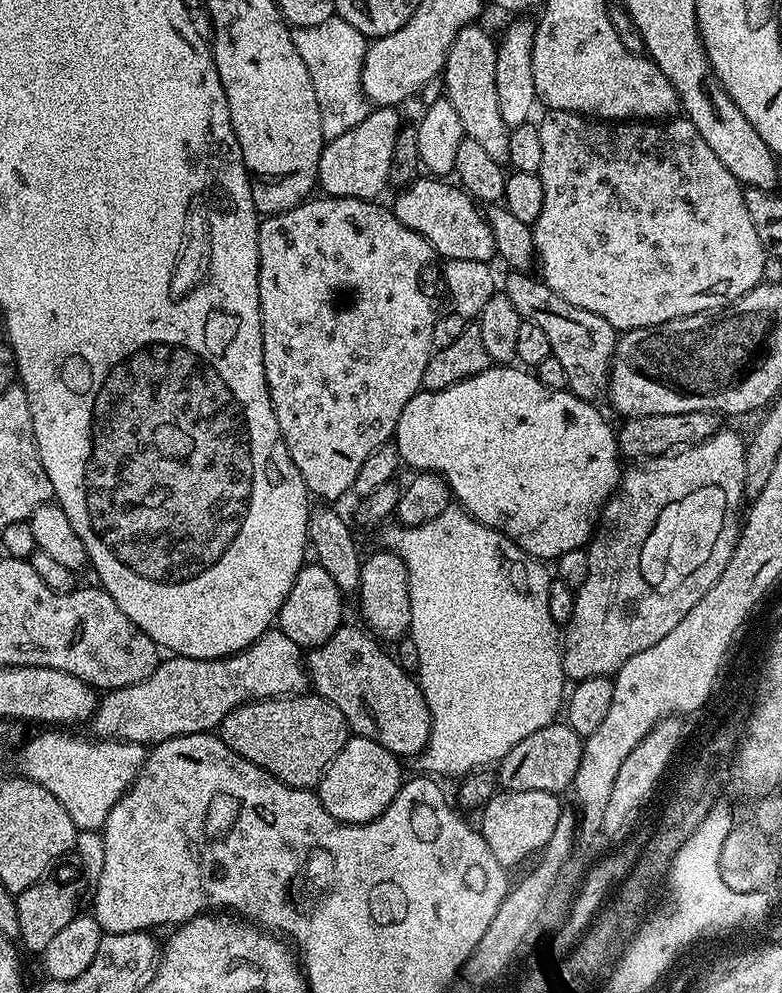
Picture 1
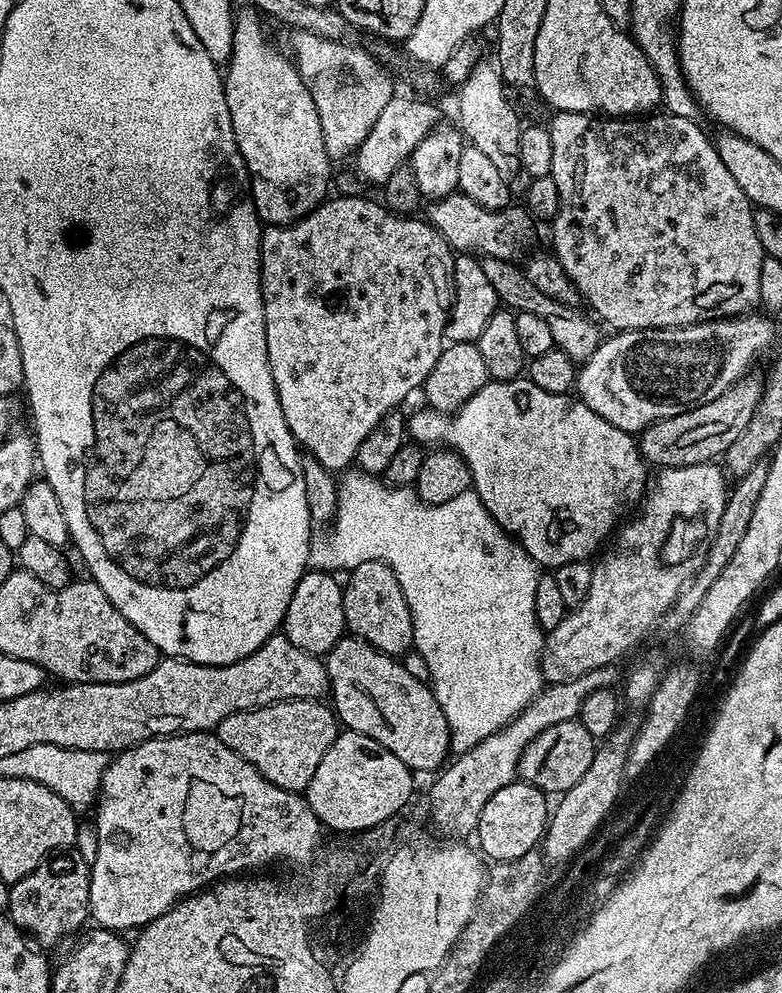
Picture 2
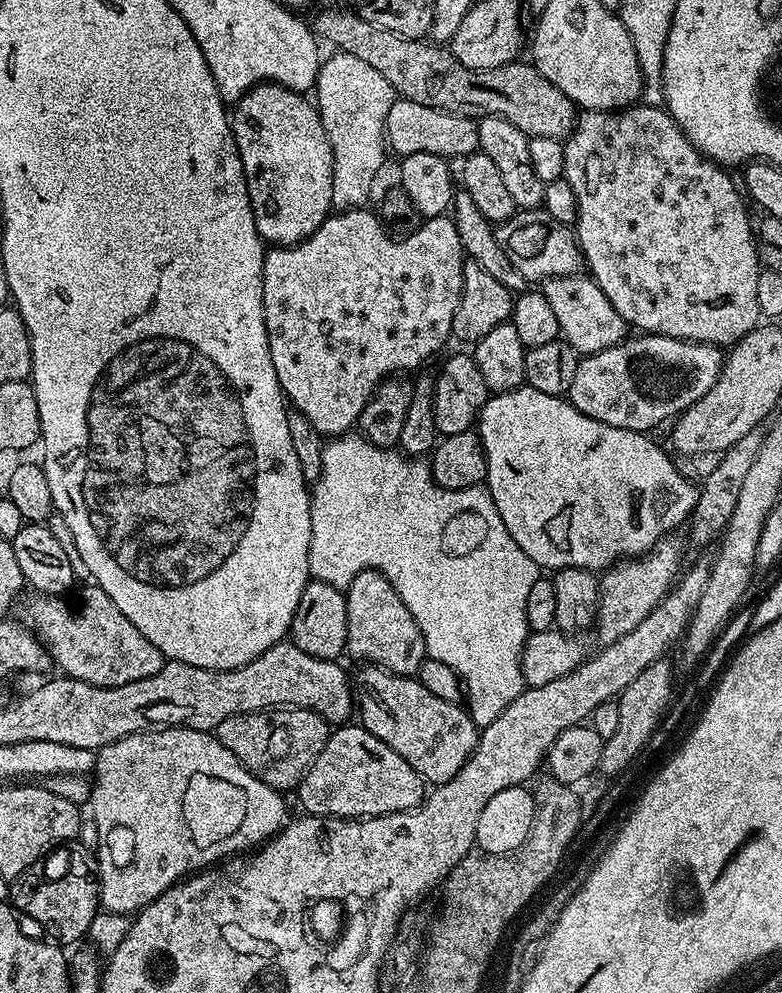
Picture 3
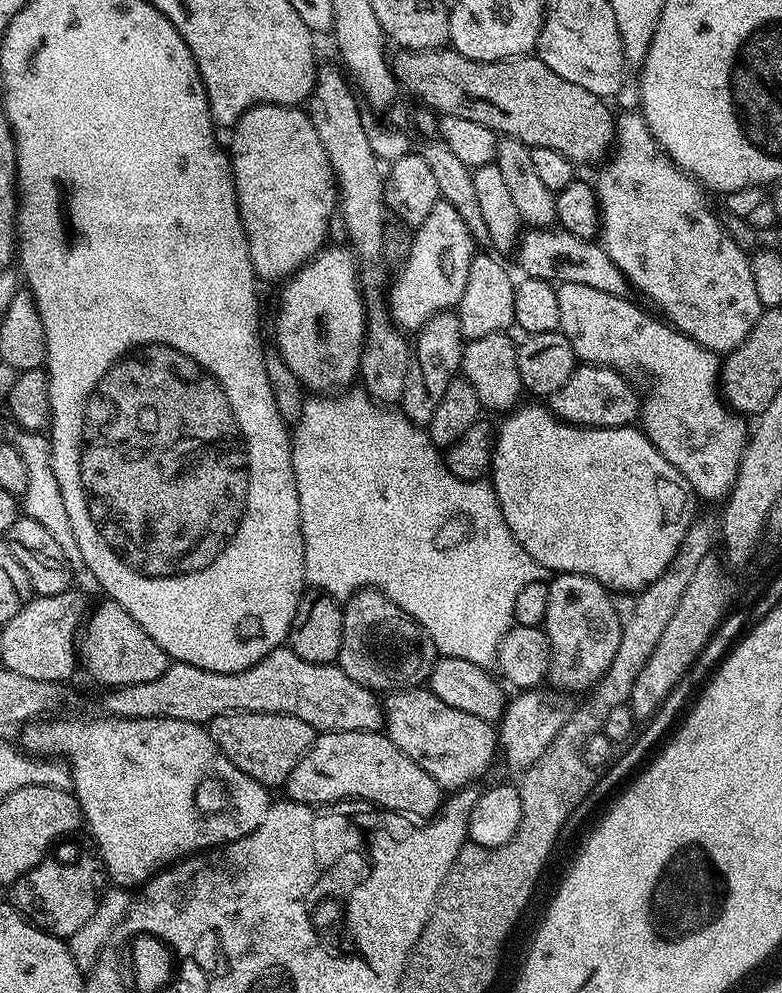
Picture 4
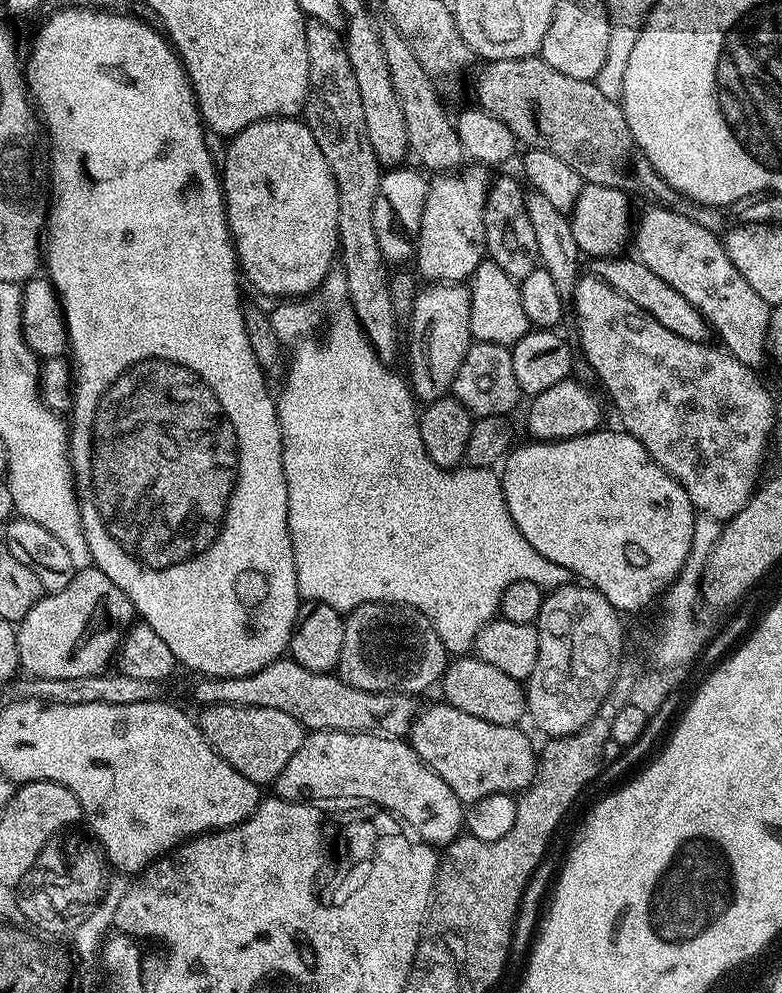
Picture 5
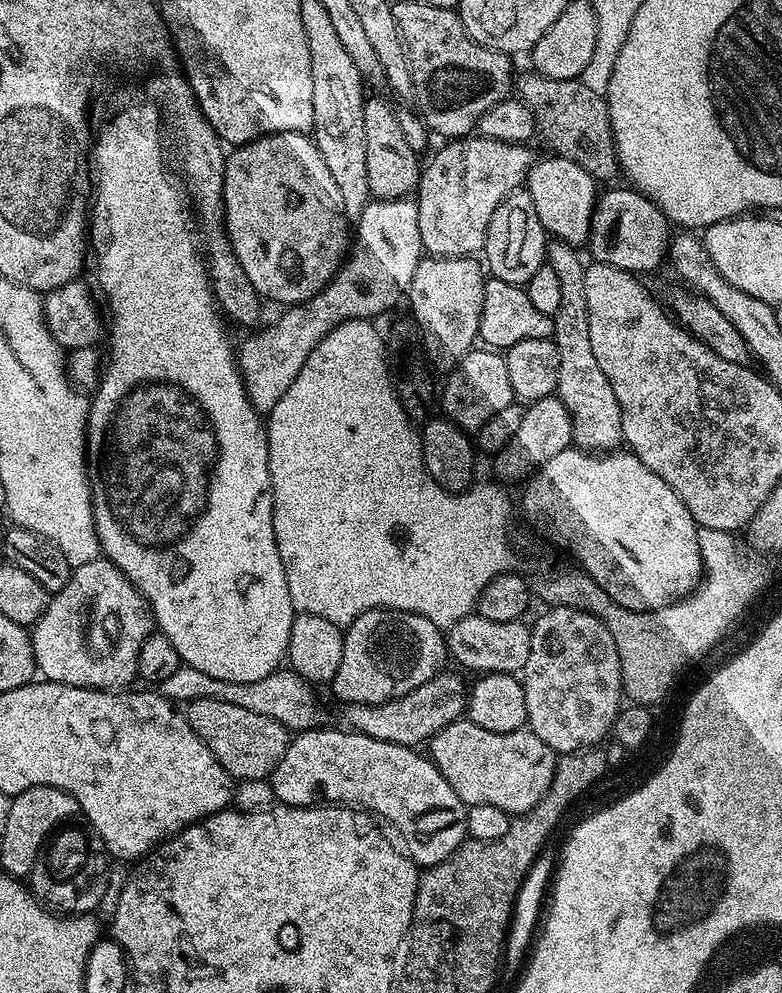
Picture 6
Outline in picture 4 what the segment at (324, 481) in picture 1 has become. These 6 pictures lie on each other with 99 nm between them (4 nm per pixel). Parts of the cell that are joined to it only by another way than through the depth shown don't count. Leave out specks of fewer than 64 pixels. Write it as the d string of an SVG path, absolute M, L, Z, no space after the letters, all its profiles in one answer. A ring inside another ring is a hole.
M440 199L430 210L430 218L415 229L412 237L410 258L404 267L399 269L396 281L387 289L387 311L401 329L418 330L430 318L440 312L455 309L462 298L462 290L466 290L466 278L470 274L470 262L476 255L478 245L472 239L470 230L466 230L466 222L462 222L458 210ZM325 246L298 271L283 281L280 309L276 312L275 351L294 370L305 389L312 394L340 394L353 387L360 370L360 352L364 349L366 307L360 297L362 284L358 279L358 261L351 247Z

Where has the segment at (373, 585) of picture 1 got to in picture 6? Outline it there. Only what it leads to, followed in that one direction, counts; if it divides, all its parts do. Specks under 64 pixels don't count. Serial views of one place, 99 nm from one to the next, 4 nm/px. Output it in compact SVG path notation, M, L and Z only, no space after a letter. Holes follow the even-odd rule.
M375 608L366 610L352 624L347 625L342 646L342 662L338 665L338 674L334 674L330 691L338 699L349 704L385 704L394 698L402 698L402 694L410 694L410 690L418 690L422 682L430 682L436 673L445 667L446 636L430 618L419 616L413 612L403 612L393 608Z

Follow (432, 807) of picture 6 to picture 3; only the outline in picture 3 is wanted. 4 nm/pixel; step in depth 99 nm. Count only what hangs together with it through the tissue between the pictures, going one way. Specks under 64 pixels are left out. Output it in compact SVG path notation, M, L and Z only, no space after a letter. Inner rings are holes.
M340 726L329 735L326 746L322 746L322 750L318 754L318 758L314 758L314 762L305 770L304 776L300 779L298 785L298 793L300 792L300 804L308 811L309 817L313 816L342 816L345 818L363 818L365 816L385 816L391 812L411 812L412 809L421 807L422 801L426 795L425 781L412 769L410 762L406 762L406 758L402 758L398 754L394 754L394 750L390 750L390 746L386 746L386 742L382 742L378 738L374 738L374 734L367 732L362 726L356 728L348 728L352 726Z

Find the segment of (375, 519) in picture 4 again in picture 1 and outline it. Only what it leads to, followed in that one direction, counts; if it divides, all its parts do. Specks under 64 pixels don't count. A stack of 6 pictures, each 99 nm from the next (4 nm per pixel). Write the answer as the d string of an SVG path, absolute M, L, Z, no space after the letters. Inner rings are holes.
M459 506L448 508L438 518L434 518L429 524L419 524L413 528L395 526L396 528L385 527L379 533L380 540L385 549L389 552L397 552L406 562L408 571L408 585L410 586L410 618L412 627L410 629L410 639L414 646L418 646L418 683L424 692L426 706L430 710L432 725L430 726L430 738L428 746L415 757L414 764L417 764L419 771L424 774L431 774L433 777L456 776L463 778L477 770L484 770L487 764L499 765L503 758L522 738L530 738L534 730L542 730L542 726L553 723L556 716L561 715L562 705L566 700L566 677L562 666L562 628L550 618L550 586L553 577L548 576L548 572L543 563L531 556L529 552L522 552L517 544L512 543L510 538L506 538L498 530L488 528L482 522L478 522L468 512Z

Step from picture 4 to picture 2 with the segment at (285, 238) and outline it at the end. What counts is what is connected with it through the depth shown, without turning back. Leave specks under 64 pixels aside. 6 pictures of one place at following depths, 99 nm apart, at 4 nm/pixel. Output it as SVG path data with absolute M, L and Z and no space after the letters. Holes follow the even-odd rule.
M248 6L235 13L232 25L232 54L226 64L228 72L226 68L223 73L224 93L226 106L230 106L234 138L248 167L252 205L265 225L279 226L300 220L329 199L328 183L332 180L334 162L328 157L322 122L318 122L318 106L314 106L314 98L310 98L306 82L302 82L295 63L287 55L284 57L264 37L260 20L262 21L261 13Z

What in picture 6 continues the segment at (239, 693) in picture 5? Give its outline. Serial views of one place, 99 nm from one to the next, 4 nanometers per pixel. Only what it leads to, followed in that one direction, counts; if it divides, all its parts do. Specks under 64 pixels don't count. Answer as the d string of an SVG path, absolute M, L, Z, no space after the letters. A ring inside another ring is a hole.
M441 670L436 673L430 682L422 682L418 690L410 690L410 694L402 694L402 698L394 698L385 704L349 704L343 710L344 716L348 719L347 727L353 732L361 732L363 736L378 738L382 742L401 744L407 748L416 748L431 740L432 736L442 730L455 720L461 719L466 712L466 680L459 676L461 673Z

